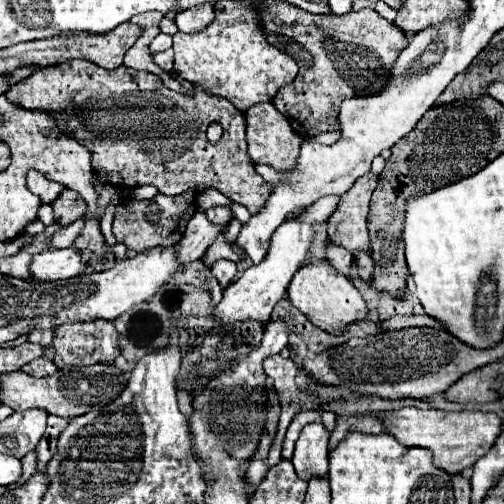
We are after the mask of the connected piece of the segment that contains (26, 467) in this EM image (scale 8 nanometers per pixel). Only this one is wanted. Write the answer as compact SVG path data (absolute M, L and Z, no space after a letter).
M33 450L33 452L25 454L25 456L21 458L21 462L23 462L23 478L27 480L27 478L31 476L31 472L37 470L37 452Z

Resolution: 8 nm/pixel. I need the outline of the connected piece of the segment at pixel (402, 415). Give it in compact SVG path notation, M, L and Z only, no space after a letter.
M399 408L385 414L377 414L385 418L387 432L393 434L403 446L419 446L429 448L435 456L435 464L449 474L463 472L463 468L471 468L477 458L485 456L493 442L497 440L499 432L503 430L503 422L495 412L481 412L481 410L461 410L461 412L447 412L447 410L423 410L423 408Z

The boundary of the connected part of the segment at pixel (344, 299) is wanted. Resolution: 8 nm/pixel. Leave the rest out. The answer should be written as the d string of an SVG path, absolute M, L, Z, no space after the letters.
M327 258L313 260L307 266L299 268L299 272L293 276L289 288L287 288L287 298L291 304L301 310L315 326L327 330L327 332L341 332L347 324L355 320L363 320L367 316L367 306L357 288L343 276L339 274Z

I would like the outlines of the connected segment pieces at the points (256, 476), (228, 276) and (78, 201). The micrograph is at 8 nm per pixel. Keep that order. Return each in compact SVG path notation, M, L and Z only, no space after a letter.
M251 460L249 462L249 466L245 468L245 478L247 478L247 482L249 484L259 484L263 478L265 478L265 474L267 474L267 470L269 470L269 466L263 462L263 460Z
M217 260L217 262L211 264L209 270L211 270L211 274L219 280L221 288L227 288L227 286L231 284L235 272L237 272L237 264L231 262L231 260Z
M67 190L67 194L63 194L63 196L59 196L51 206L55 212L55 220L61 226L73 224L77 218L81 218L87 212L87 202L71 190Z

